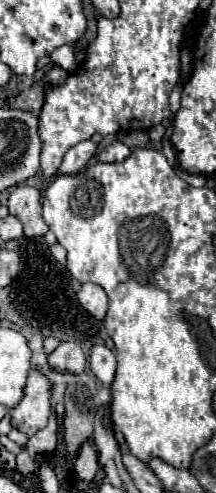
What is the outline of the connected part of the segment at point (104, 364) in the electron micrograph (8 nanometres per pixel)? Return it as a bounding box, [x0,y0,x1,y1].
[90,345,116,387]

